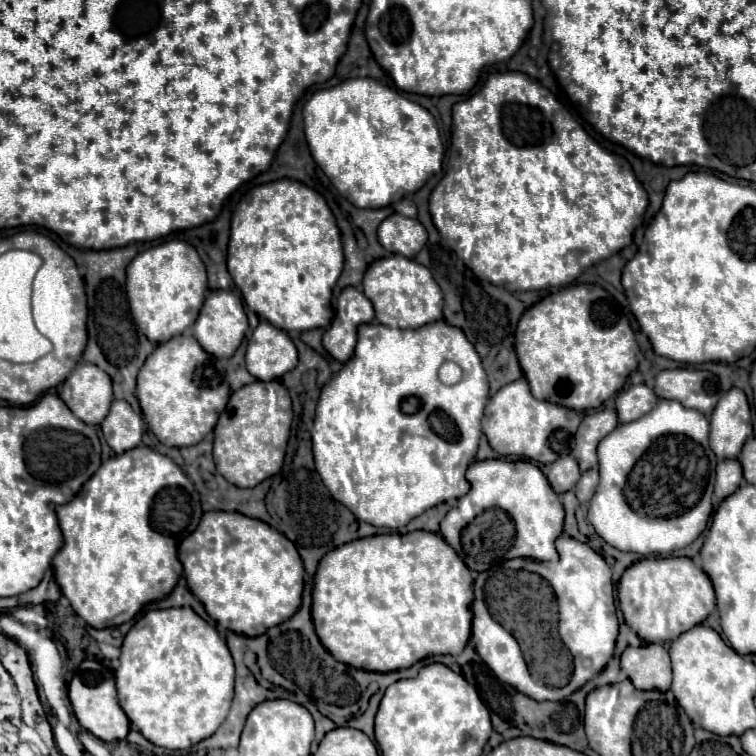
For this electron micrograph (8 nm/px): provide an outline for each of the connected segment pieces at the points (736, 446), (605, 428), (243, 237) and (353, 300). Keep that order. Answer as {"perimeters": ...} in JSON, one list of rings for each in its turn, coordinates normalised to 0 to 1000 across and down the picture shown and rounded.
{"perimeters":[[[[968,513],[966,519],[955,521],[950,537],[939,550],[939,590],[950,606],[974,606],[989,577],[995,577],[989,529],[979,513]]],[[[791,542],[786,548],[775,548],[767,569],[762,571],[762,585],[757,590],[757,603],[765,608],[767,622],[783,622],[791,619],[791,603],[788,590],[799,574],[807,574],[817,563],[815,542]]],[[[365,238],[333,251],[333,259],[320,265],[307,286],[307,307],[302,323],[302,360],[320,386],[323,399],[347,423],[360,426],[376,439],[402,439],[434,431],[439,421],[439,381],[452,362],[455,336],[444,288],[431,265],[392,238]]],[[[455,381],[447,394],[439,429],[426,447],[426,455],[434,463],[434,468],[447,479],[460,479],[471,458],[471,434],[492,423],[492,399],[471,381]]]]}

